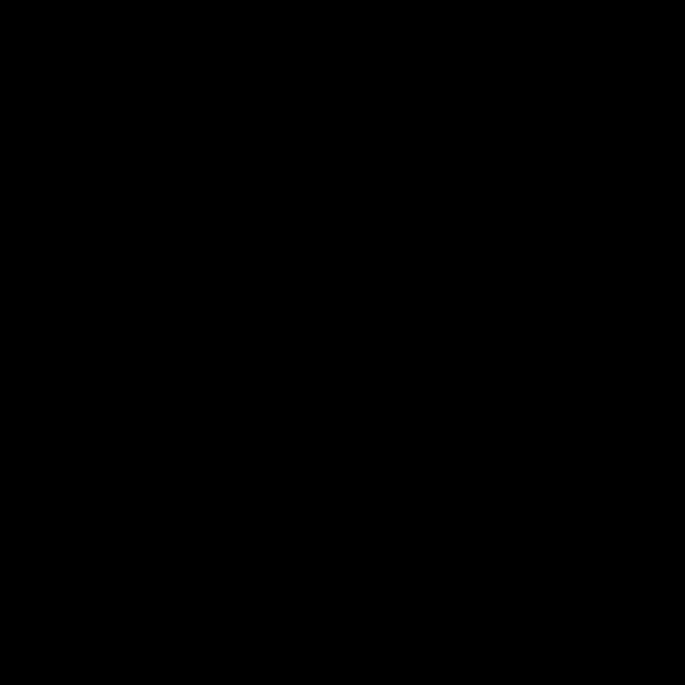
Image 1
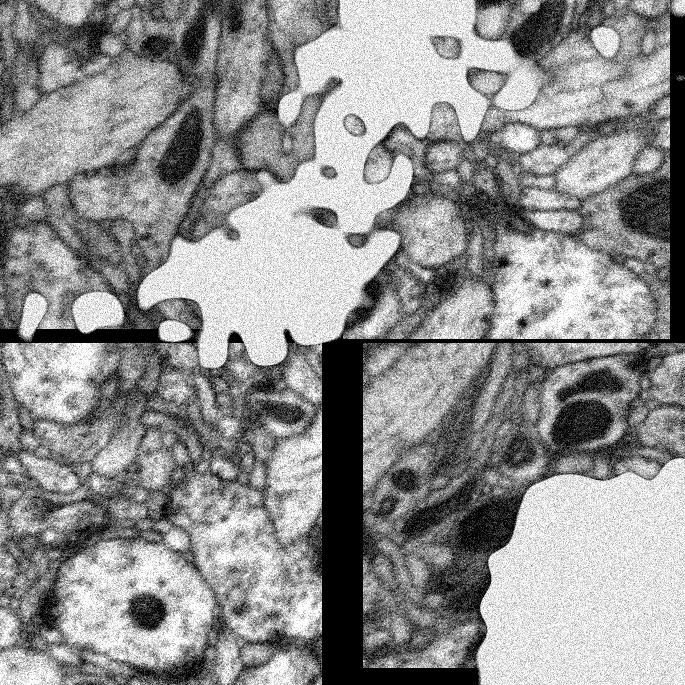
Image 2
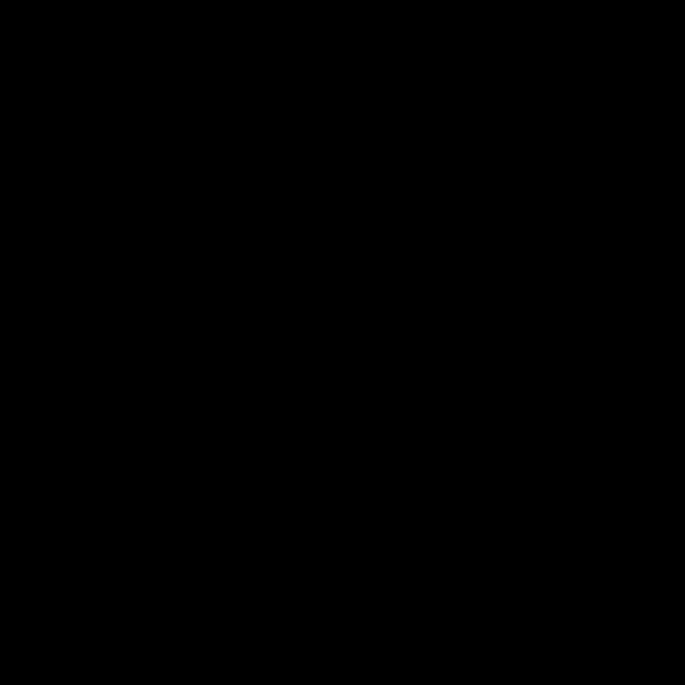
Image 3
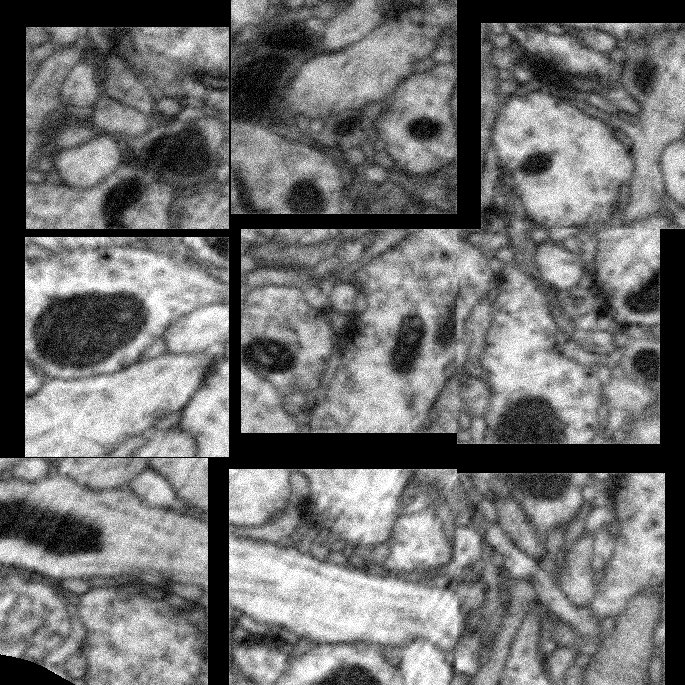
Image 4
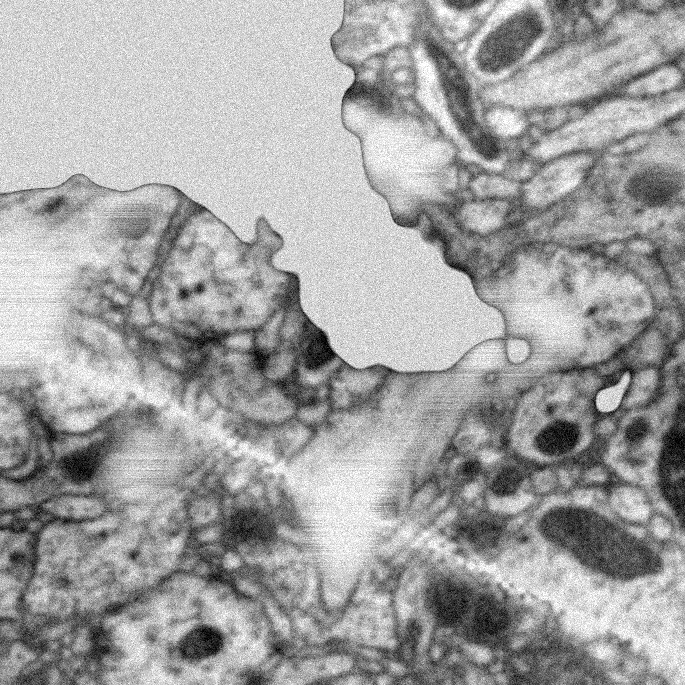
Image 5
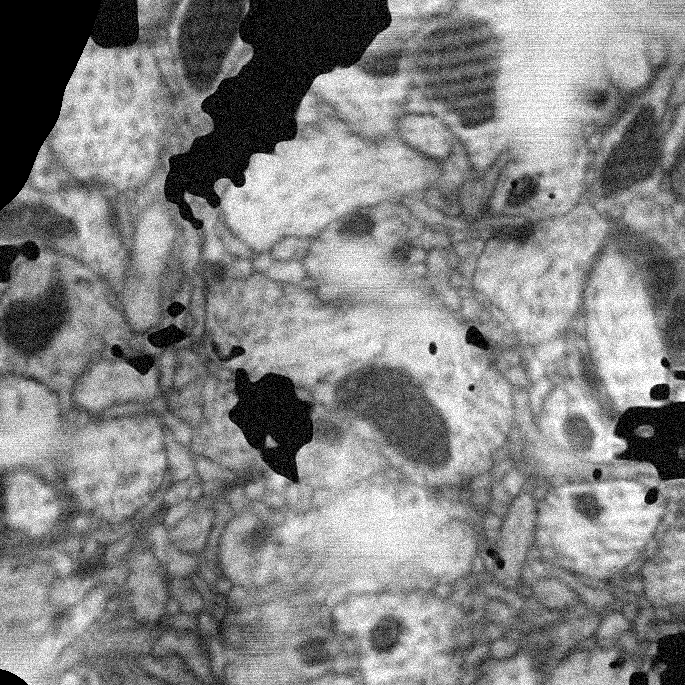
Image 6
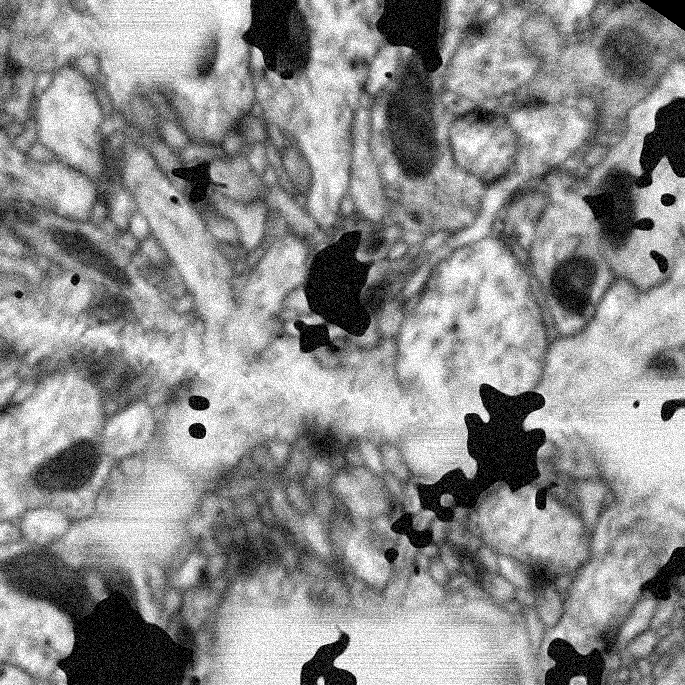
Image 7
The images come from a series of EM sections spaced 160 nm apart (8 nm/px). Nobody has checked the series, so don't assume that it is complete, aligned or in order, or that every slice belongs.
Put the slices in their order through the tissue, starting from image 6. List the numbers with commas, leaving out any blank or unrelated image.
6, 4, 2, 5, 7

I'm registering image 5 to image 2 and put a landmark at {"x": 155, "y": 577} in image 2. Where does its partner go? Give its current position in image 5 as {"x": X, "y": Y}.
{"x": 213, "y": 602}

